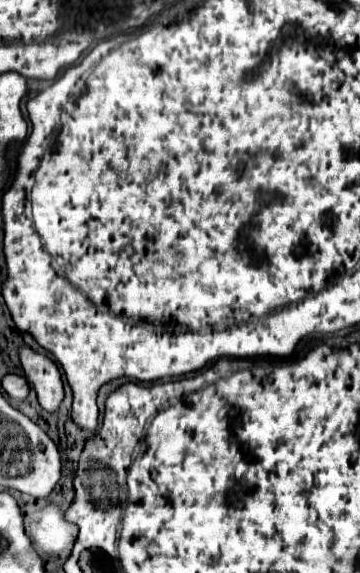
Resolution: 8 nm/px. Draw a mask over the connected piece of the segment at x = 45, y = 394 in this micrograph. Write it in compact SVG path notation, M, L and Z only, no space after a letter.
M25 344L19 346L19 360L27 382L37 392L39 404L47 412L55 412L63 400L63 382L55 362Z

